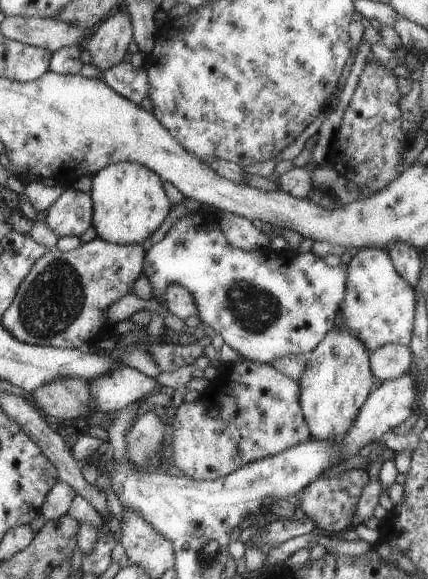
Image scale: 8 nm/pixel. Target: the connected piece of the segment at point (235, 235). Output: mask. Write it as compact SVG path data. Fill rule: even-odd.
M222 211L218 213L218 219L221 222L221 231L234 247L256 251L268 246L271 242L267 234L255 228L252 221L245 217Z

